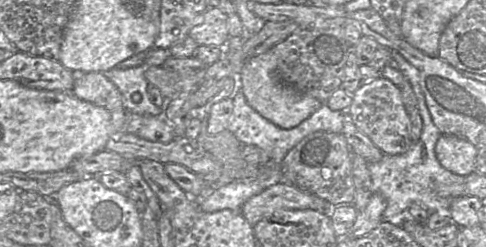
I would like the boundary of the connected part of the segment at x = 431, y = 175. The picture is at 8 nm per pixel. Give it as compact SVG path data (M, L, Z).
M392 50L391 57L398 63L399 70L412 86L418 101L418 110L422 118L423 128L419 140L413 142L407 152L400 155L384 155L380 161L369 163L372 194L380 193L386 199L387 206L383 212L383 220L391 223L400 224L406 217L409 217L407 216L408 208L413 202L420 203L430 212L447 212L449 214L450 204L454 198L440 196L439 187L462 183L465 176L448 171L437 160L435 146L442 133L434 124L426 105L425 97L420 87L419 70L398 51Z

